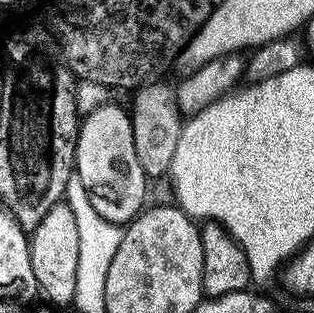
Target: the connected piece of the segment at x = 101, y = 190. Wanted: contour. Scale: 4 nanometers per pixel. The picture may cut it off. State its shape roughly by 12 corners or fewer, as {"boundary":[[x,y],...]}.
{"boundary":[[102,101],[77,133],[75,172],[108,223],[146,206],[128,110]]}

